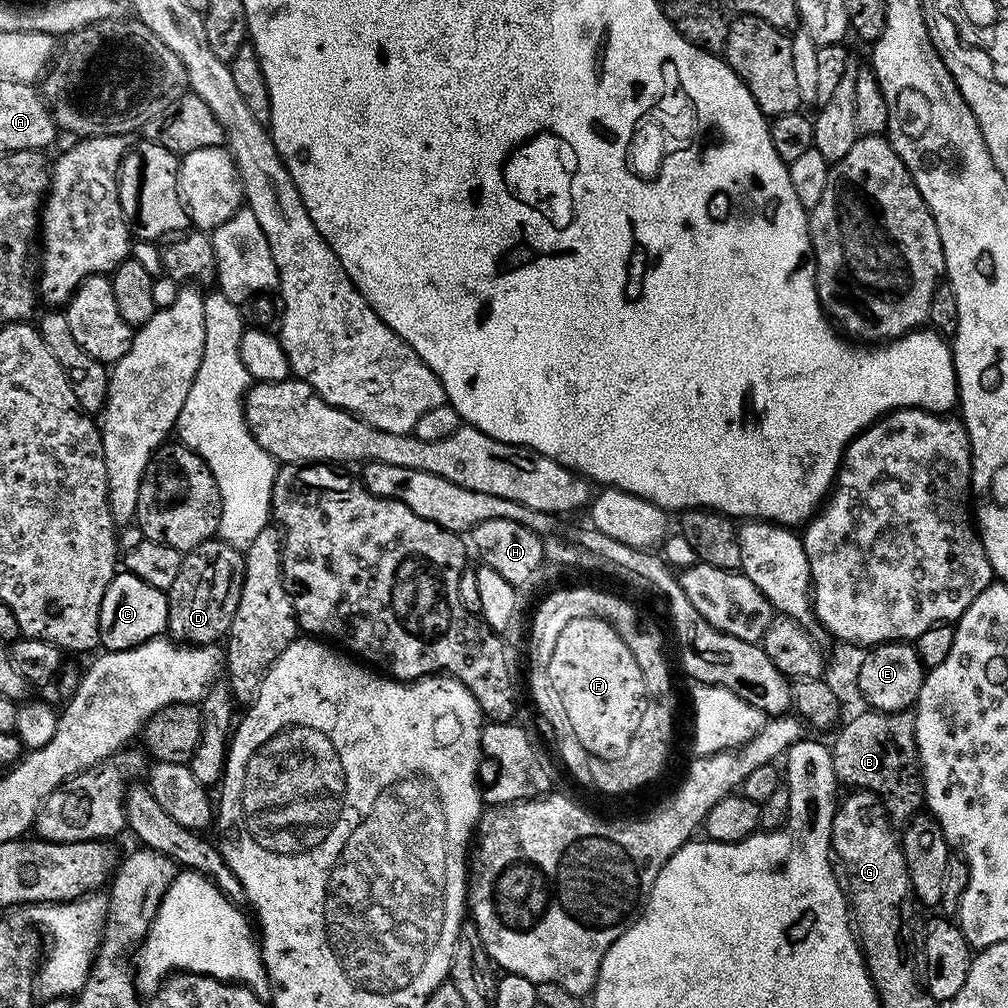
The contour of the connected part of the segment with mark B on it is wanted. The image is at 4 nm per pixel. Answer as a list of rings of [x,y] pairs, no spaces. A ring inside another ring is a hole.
[[[863,710],[853,720],[845,719],[835,733],[836,741],[830,744],[832,765],[837,781],[848,790],[872,792],[880,799],[889,817],[896,822],[907,822],[925,807],[924,782],[920,779],[916,754],[916,718],[911,711],[878,712]]]

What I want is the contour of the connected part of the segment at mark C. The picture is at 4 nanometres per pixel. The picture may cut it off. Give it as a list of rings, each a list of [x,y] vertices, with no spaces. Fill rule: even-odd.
[[[126,570],[117,571],[116,576],[110,582],[106,594],[102,598],[100,607],[100,642],[109,652],[121,652],[127,648],[136,648],[148,640],[155,640],[168,627],[168,594],[165,589],[155,588],[142,578],[131,576]]]

